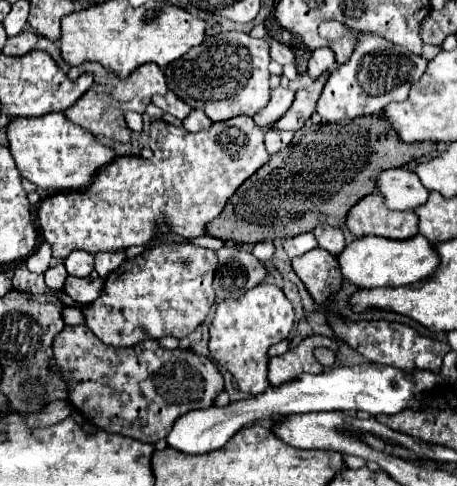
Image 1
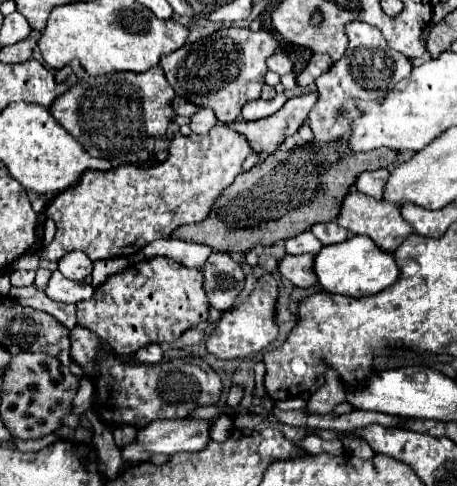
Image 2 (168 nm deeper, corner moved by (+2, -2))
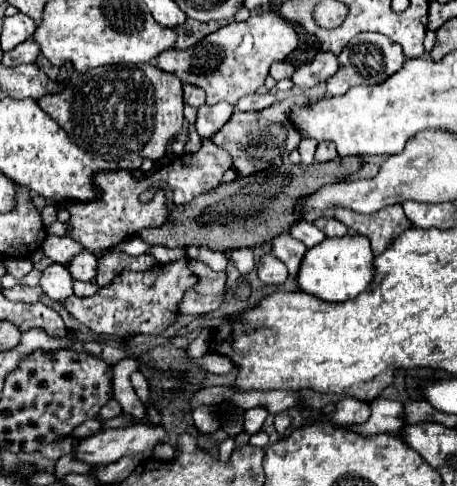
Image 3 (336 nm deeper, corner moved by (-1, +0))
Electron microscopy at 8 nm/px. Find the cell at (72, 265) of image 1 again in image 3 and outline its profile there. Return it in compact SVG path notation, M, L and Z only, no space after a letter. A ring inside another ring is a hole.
M83 251L81 255L77 255L77 257L71 261L69 273L73 275L73 279L93 281L95 275L97 275L97 257L95 257L93 253L89 253L89 251Z

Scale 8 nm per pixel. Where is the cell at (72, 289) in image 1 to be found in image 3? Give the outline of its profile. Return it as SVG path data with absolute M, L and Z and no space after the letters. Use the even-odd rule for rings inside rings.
M53 263L53 265L43 269L39 287L53 301L65 301L67 297L73 295L71 273L63 265L59 265L59 263Z

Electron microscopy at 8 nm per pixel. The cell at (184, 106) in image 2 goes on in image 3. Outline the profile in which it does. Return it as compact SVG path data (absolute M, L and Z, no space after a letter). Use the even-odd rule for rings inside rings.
M183 83L183 99L191 107L201 107L205 103L205 91L201 87L197 87L197 85Z

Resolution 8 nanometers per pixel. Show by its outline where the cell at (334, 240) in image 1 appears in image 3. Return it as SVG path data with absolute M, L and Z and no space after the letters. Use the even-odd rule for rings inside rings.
M321 217L321 219L315 221L315 225L317 225L327 237L343 237L343 235L347 235L347 227L345 227L341 221L333 219L333 217Z

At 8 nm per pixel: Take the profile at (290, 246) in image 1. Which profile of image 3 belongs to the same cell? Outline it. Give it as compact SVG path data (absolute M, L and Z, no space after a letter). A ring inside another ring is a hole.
M297 221L293 227L291 227L291 235L299 241L303 241L307 247L315 247L317 243L321 243L325 239L323 231L319 231L311 221Z

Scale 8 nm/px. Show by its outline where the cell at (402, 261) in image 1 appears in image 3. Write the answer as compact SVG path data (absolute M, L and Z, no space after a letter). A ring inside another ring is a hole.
M345 235L339 239L325 239L319 245L307 249L303 263L297 273L297 287L299 291L313 295L321 301L339 303L357 297L369 283L373 275L371 267L371 245L367 237L361 235Z

